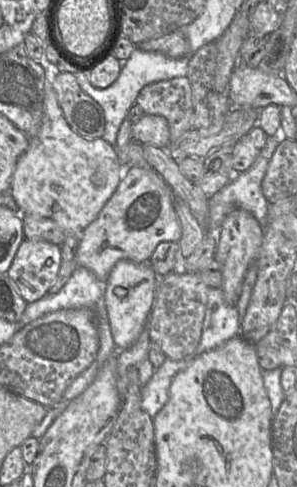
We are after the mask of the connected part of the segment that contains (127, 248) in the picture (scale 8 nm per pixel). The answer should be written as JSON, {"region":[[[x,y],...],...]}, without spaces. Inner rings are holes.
{"region":[[[127,168],[97,218],[81,233],[74,259],[61,263],[48,294],[58,293],[78,266],[87,268],[104,284],[119,260],[148,262],[160,242],[178,242],[180,238],[181,227],[173,208],[171,188],[152,168]]]}

